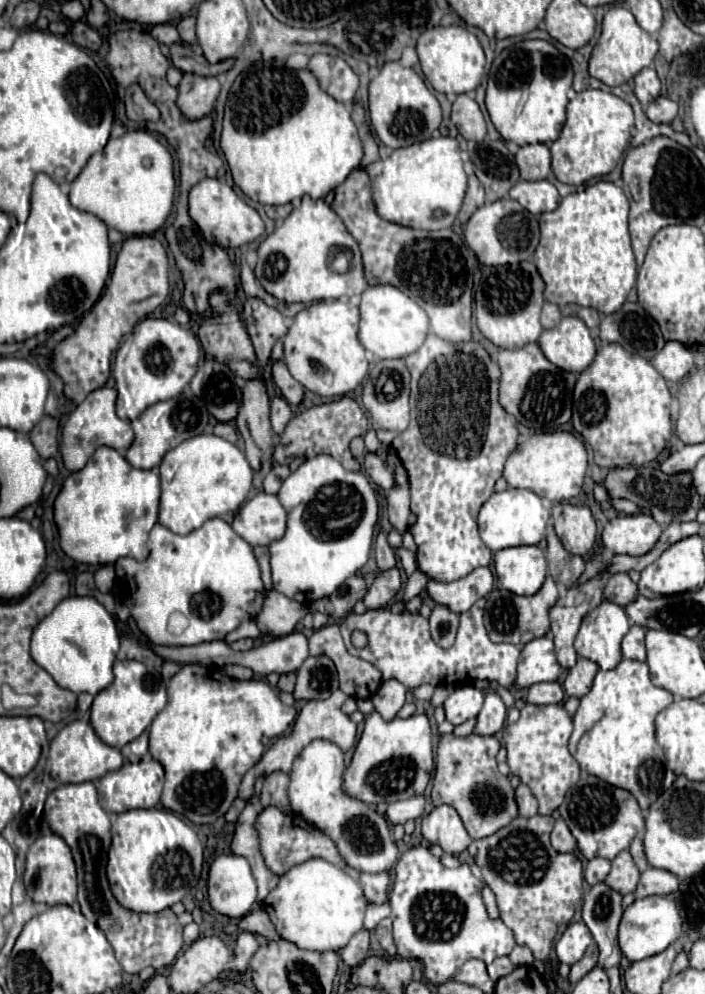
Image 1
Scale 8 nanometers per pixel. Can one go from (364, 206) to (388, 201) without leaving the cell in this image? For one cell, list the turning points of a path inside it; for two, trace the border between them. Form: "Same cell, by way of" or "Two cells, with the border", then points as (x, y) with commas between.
Two cells, with the border (364, 168), (368, 172), (370, 178), (372, 199), (374, 200), (377, 212)

